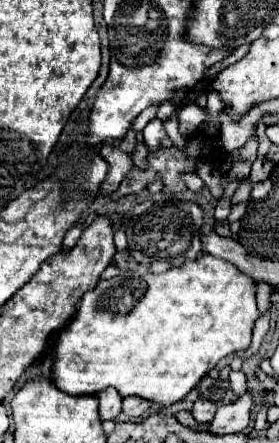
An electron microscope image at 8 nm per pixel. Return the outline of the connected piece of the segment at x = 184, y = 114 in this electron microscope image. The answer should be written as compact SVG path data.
M197 103L185 105L179 111L179 133L193 133L195 129L199 129L203 125L207 117L207 109L201 109Z

